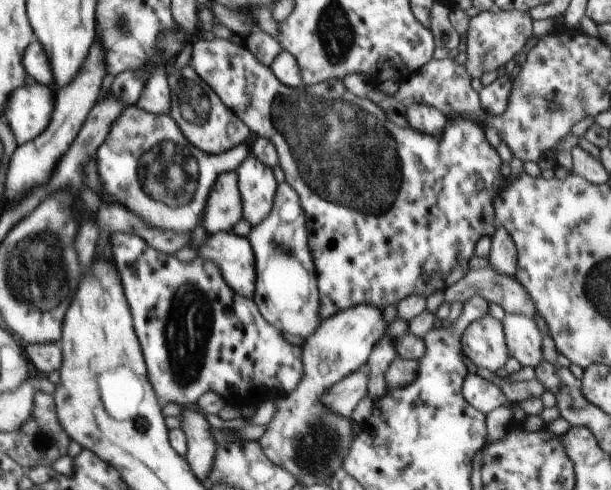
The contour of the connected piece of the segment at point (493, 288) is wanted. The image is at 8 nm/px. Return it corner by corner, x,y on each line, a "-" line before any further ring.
490,265
482,269
470,269
463,279
450,285
444,292
447,303
465,303
478,295
488,303
501,305
507,314
523,314
534,317
537,313
529,293
516,279
497,273

